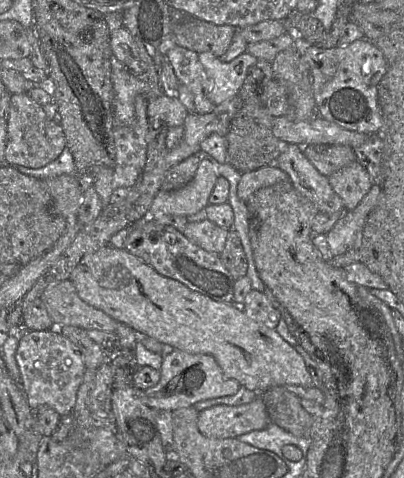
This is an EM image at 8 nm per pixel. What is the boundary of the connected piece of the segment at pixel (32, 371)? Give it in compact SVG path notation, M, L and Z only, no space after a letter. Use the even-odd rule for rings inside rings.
M51 329L28 331L19 339L16 362L22 390L32 410L47 405L60 416L72 413L86 368L81 354L69 339Z

